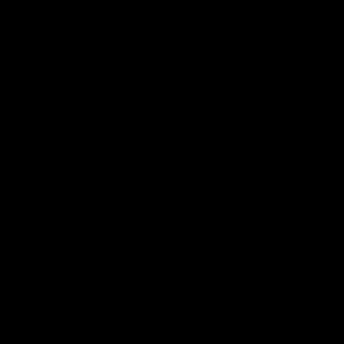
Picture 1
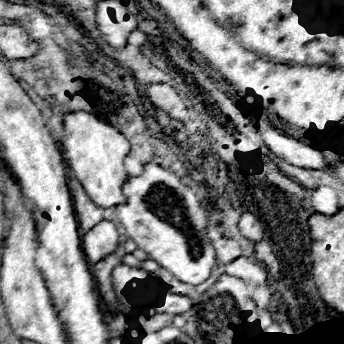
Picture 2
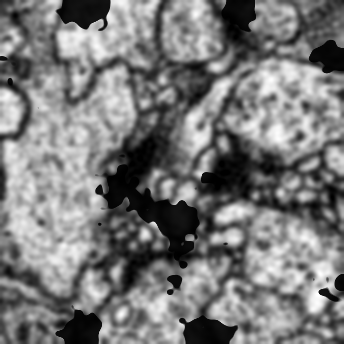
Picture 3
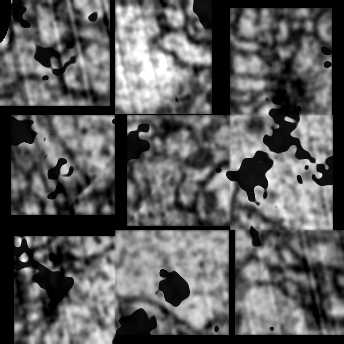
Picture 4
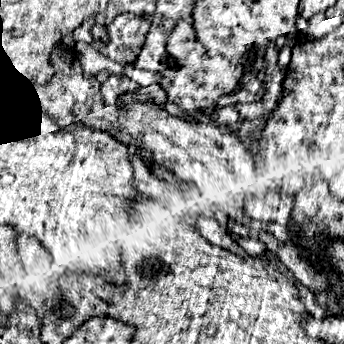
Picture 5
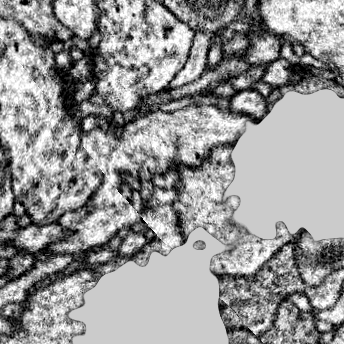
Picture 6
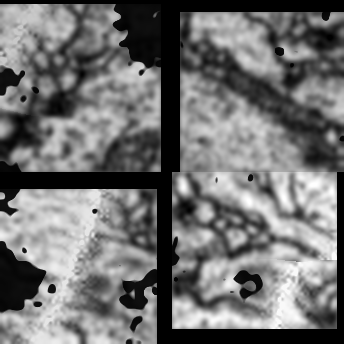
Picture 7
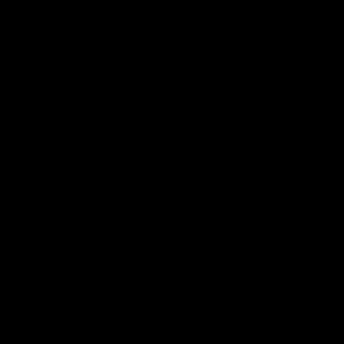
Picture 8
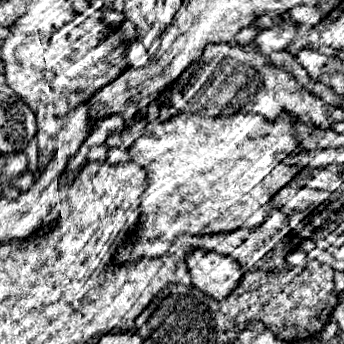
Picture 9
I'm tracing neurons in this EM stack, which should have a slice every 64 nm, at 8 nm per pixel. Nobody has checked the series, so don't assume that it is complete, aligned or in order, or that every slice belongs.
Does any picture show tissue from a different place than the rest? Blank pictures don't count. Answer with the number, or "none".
2

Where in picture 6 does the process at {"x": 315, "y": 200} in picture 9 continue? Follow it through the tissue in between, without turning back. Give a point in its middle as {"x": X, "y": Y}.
{"x": 320, "y": 252}

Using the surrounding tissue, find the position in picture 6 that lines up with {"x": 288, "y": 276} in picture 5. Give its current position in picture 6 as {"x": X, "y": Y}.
{"x": 48, "y": 287}

